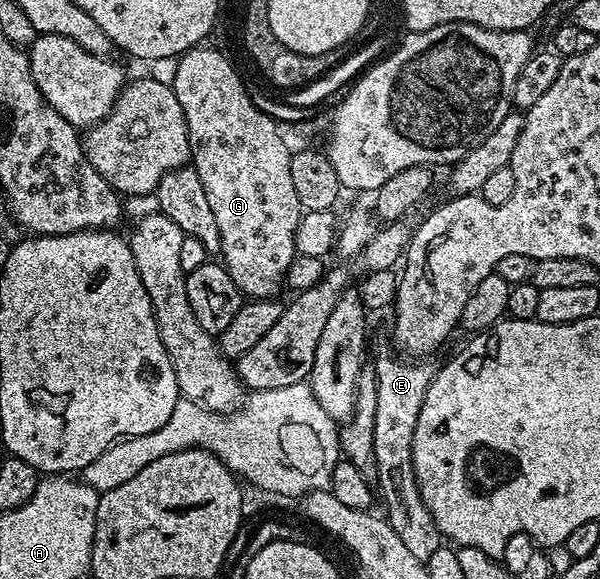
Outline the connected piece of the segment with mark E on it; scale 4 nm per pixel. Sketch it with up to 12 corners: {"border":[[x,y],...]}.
{"border":[[379,357],[373,455],[385,520],[424,563],[445,541],[413,431],[435,369]]}

